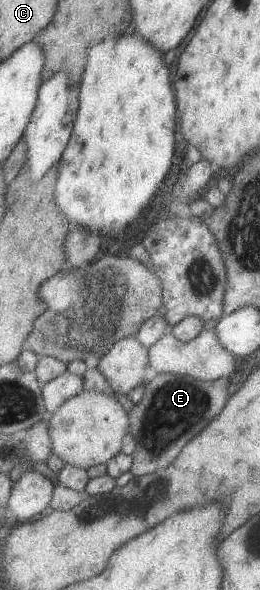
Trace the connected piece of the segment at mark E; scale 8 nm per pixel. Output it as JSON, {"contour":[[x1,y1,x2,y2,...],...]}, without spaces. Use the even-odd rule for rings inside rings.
{"contour":[[157,373,150,382,145,383,141,400,127,412,128,432,135,442,130,474,135,478,172,464,182,446,204,426,208,426,208,422,222,410,228,398,228,384,227,377,199,381,174,373]]}

